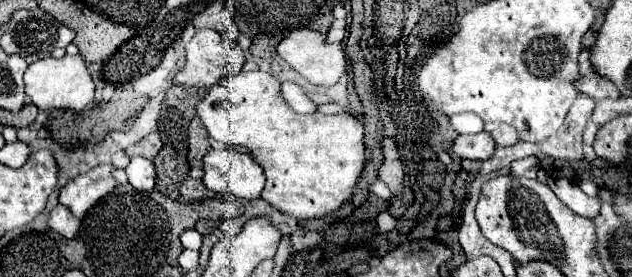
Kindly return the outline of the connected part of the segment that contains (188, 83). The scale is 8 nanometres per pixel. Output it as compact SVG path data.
M201 29L195 33L195 37L187 43L187 63L185 69L173 79L175 85L181 87L189 87L189 89L197 89L197 91L209 91L219 79L229 77L229 75L237 75L241 71L245 63L245 55L243 51L235 45L227 45L221 35L213 29Z

